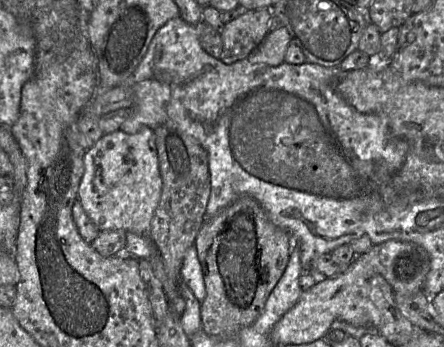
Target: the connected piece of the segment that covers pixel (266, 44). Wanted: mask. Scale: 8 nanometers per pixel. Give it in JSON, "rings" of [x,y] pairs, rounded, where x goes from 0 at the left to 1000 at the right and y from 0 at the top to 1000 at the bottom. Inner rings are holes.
{"rings":[[[642,75],[606,89],[597,112],[559,164],[579,187],[619,193],[642,179],[642,156],[655,110]]]}

